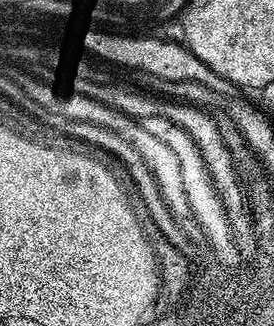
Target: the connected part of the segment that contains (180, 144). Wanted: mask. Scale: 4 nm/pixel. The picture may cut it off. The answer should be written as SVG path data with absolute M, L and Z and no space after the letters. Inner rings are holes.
M144 117L141 118L141 124L149 134L154 138L160 139L172 149L180 161L181 178L184 179L184 192L188 195L188 213L194 217L198 228L201 230L201 236L208 246L213 260L218 261L222 267L234 267L239 264L239 255L236 251L236 243L232 239L232 227L228 227L228 215L224 215L224 203L220 203L220 195L216 191L216 187L212 183L210 173L204 173L206 165L206 157L196 147L196 143L192 139L192 135L188 135L188 131L184 131L184 127L176 127L176 123L172 123L172 119L164 119L163 117Z

